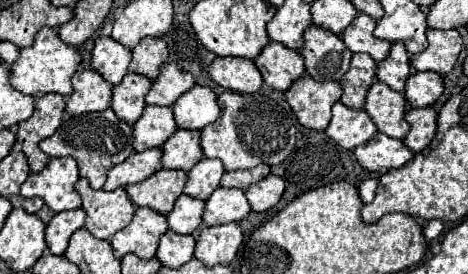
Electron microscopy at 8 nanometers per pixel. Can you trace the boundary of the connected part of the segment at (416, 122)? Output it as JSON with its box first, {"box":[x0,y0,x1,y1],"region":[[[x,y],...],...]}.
{"box":[403,107,437,153],"region":[[[433,107],[409,109],[405,113],[405,119],[411,125],[411,131],[403,141],[411,151],[419,153],[433,141],[437,133],[437,111]]]}

